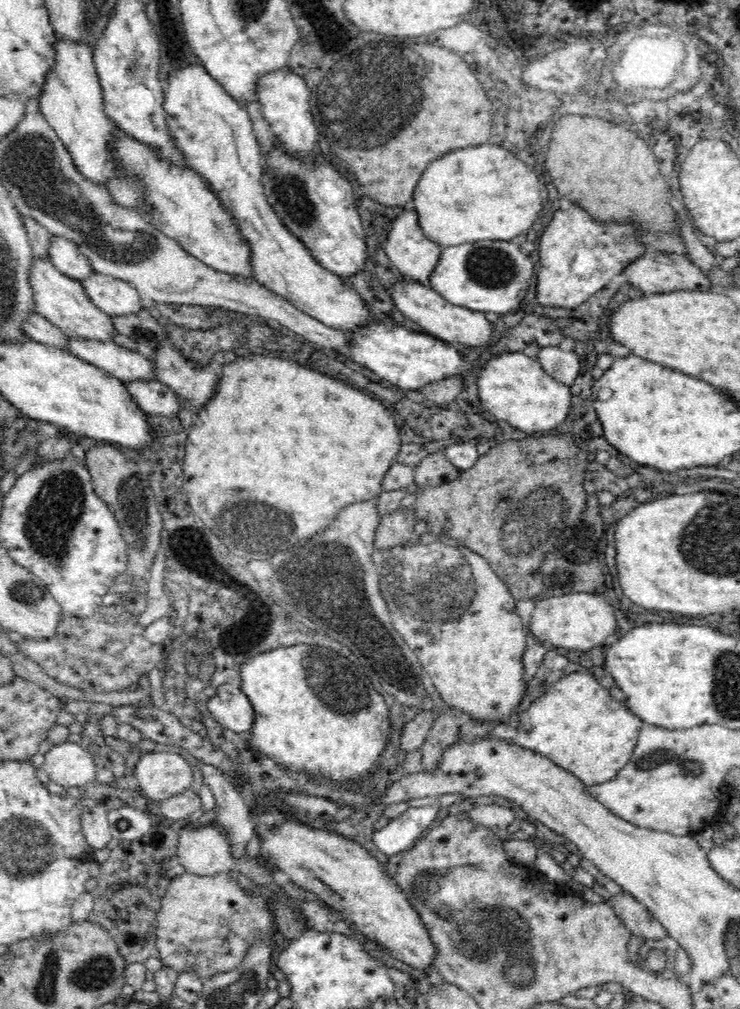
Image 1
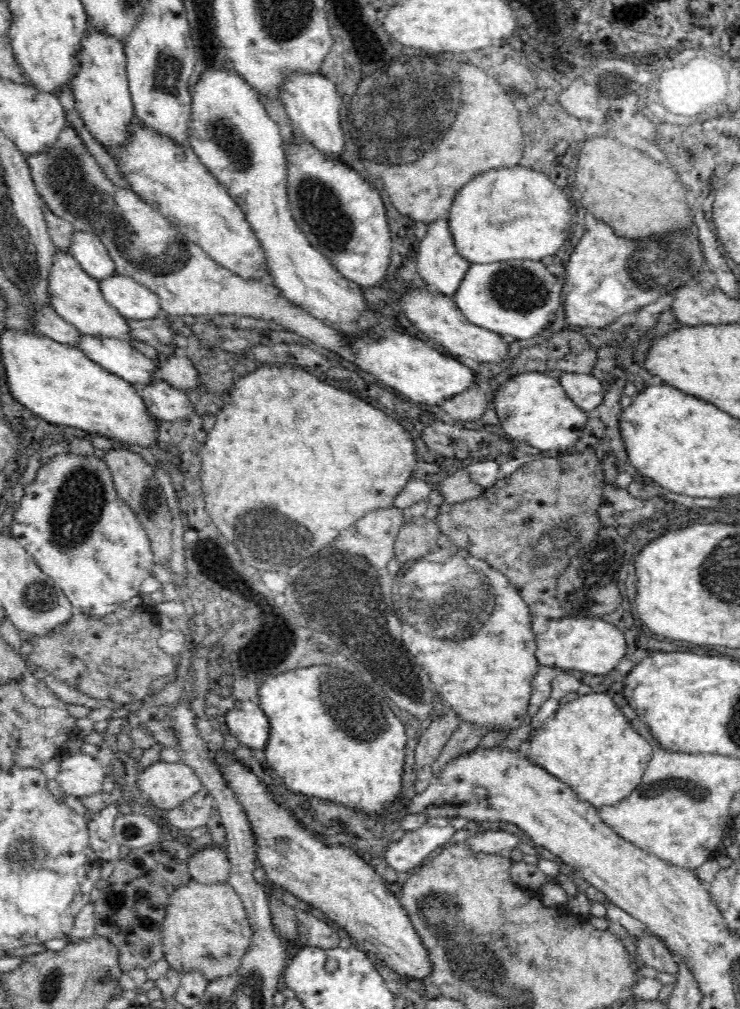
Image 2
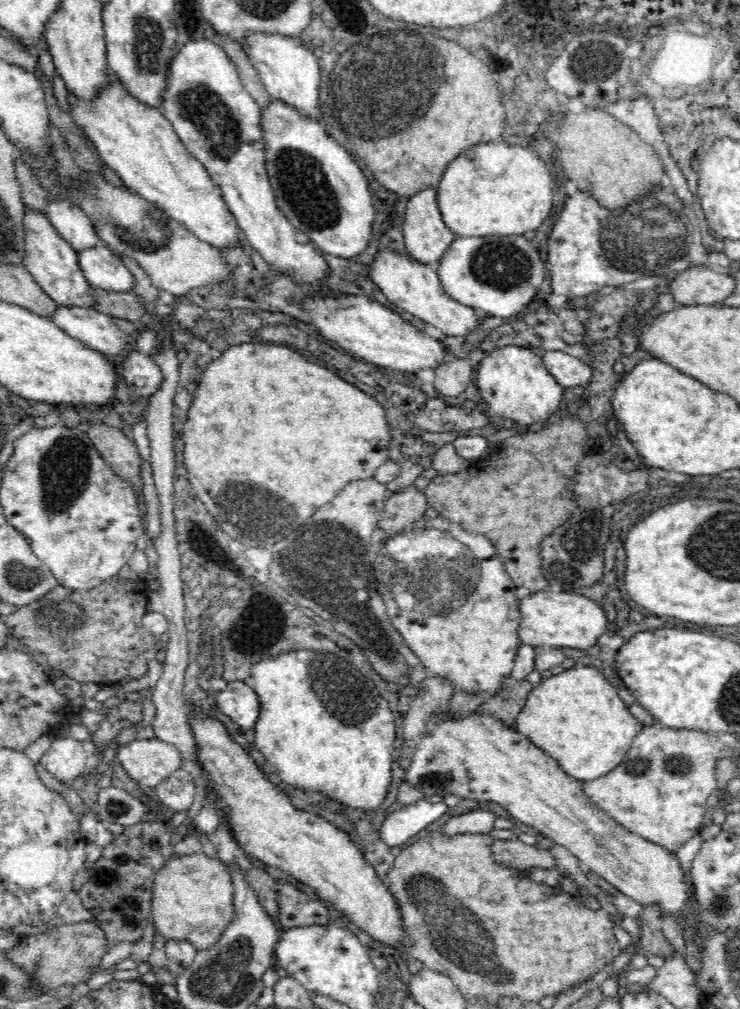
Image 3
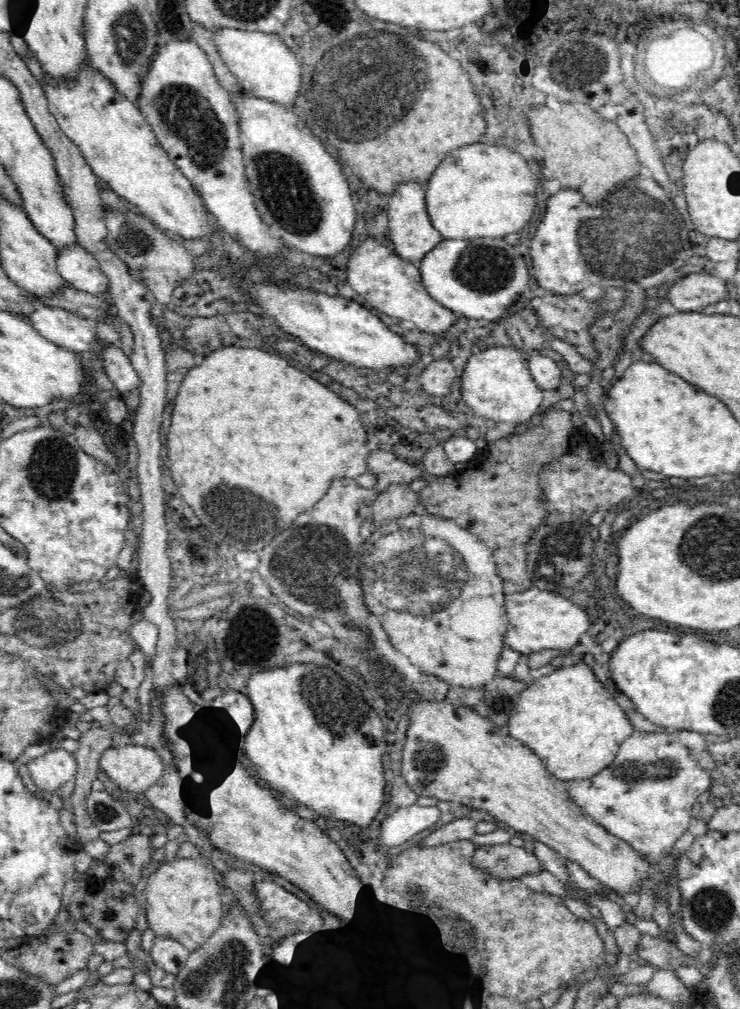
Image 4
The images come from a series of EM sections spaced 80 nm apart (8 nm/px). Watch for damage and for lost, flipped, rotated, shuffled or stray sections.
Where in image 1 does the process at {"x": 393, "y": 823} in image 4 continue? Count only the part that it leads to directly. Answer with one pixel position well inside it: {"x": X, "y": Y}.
{"x": 401, "y": 834}

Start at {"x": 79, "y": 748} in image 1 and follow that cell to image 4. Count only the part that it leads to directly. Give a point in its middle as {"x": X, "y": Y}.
{"x": 54, "y": 771}

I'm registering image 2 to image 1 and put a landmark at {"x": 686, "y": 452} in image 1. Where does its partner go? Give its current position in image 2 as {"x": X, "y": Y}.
{"x": 707, "y": 481}

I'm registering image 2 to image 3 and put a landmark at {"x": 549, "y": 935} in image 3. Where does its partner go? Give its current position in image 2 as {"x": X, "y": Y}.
{"x": 563, "y": 958}

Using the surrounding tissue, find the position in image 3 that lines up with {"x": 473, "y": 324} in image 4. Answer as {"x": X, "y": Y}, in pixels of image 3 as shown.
{"x": 488, "y": 320}

